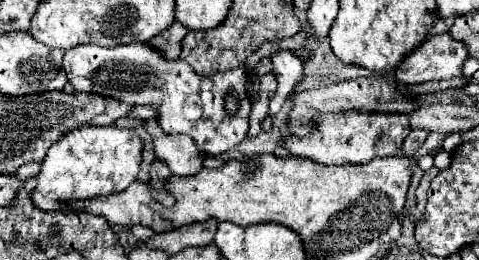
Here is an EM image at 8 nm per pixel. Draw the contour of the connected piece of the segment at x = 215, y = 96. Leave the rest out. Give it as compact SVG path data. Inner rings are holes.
M147 43L117 45L113 49L101 49L99 45L79 45L63 55L63 67L69 83L75 91L99 93L117 97L129 105L155 105L159 109L159 123L169 135L191 135L199 151L207 155L219 155L233 149L247 135L251 103L245 95L247 69L245 65L219 73L213 77L201 77L183 61L165 61ZM229 97L239 101L239 109L231 115L225 109Z

